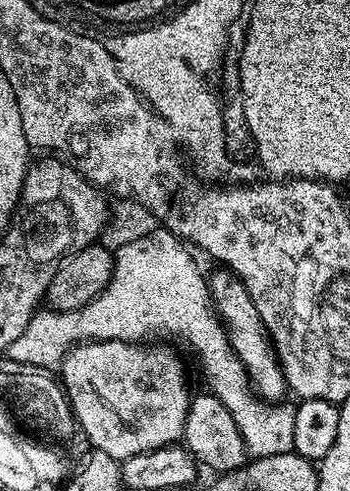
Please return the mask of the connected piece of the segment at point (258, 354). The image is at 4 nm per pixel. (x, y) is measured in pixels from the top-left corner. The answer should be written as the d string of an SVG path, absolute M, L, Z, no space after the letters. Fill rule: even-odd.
M224 266L218 269L218 272L208 273L207 276L209 292L213 295L213 307L229 333L229 341L235 354L243 362L249 382L262 400L284 401L289 392L289 384L285 381L281 361L277 358L277 349L273 347L273 339L265 328L263 318L259 318L259 310L255 310L255 302L251 302L251 294L247 294L240 278Z

